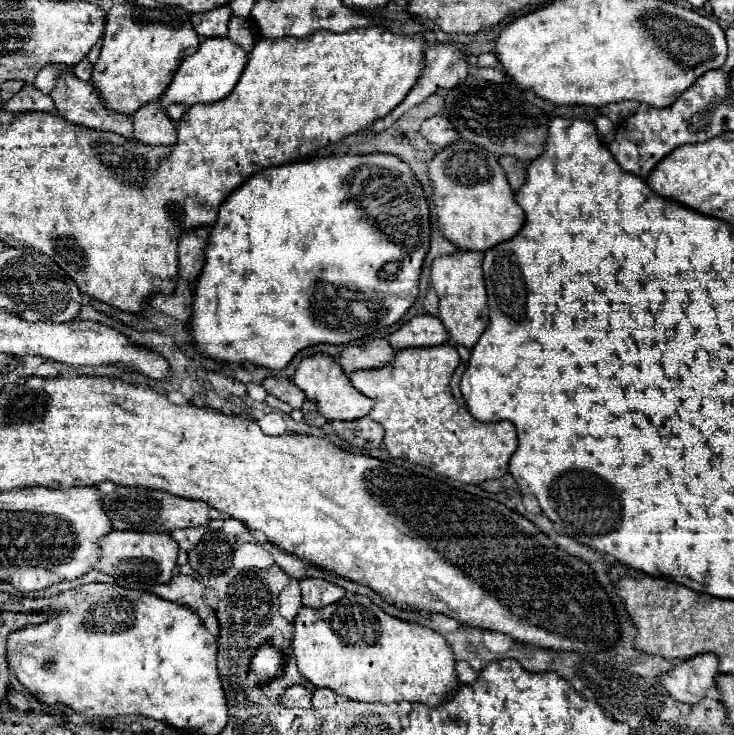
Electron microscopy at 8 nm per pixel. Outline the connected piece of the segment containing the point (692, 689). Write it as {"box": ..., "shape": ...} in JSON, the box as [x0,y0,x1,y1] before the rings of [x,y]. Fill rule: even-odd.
{"box":[660,654,718,704],"shape":[[[696,654],[660,674],[660,682],[674,700],[696,704],[704,698],[706,690],[714,686],[714,678],[718,676],[716,666],[718,658],[714,654]]]}

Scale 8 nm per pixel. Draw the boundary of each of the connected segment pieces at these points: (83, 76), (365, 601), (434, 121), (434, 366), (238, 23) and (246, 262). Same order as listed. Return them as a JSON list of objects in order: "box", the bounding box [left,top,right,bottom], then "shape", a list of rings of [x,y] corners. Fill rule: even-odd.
[{"box":[74,58,92,82],"shape":[[[88,58],[80,60],[76,66],[74,66],[74,76],[80,78],[82,82],[90,82],[92,80],[92,64]]]},{"box":[294,594,458,706],"shape":[[[346,594],[340,602],[334,602],[326,608],[308,608],[302,606],[294,618],[294,656],[298,670],[308,682],[318,688],[332,688],[336,694],[350,700],[364,702],[424,702],[428,706],[438,706],[444,702],[444,696],[458,688],[458,678],[454,672],[454,654],[450,644],[442,634],[422,626],[418,622],[408,622],[396,616],[386,614],[376,606],[368,596]]]},{"box":[420,116,456,148],"shape":[[[432,116],[432,118],[426,118],[422,122],[420,136],[424,136],[430,146],[444,148],[444,146],[448,146],[448,144],[454,142],[456,132],[452,130],[452,124],[448,122],[448,118],[444,118],[444,116]]]},{"box":[350,344,518,484],"shape":[[[452,344],[404,348],[386,366],[356,370],[350,380],[356,390],[374,400],[370,416],[384,426],[382,442],[392,458],[426,466],[440,476],[466,484],[502,478],[518,446],[516,428],[506,420],[484,424],[454,400],[448,382],[458,364],[460,356]]]},{"box":[228,16,258,52],"shape":[[[232,16],[232,20],[230,20],[228,38],[232,42],[236,42],[238,46],[242,46],[246,52],[250,52],[254,42],[258,40],[256,34],[252,34],[252,22],[248,22],[246,18],[238,18],[238,16]]]},{"box":[190,154,430,370],"shape":[[[370,154],[370,156],[328,156],[304,162],[292,162],[276,168],[262,170],[260,174],[252,176],[244,186],[236,188],[220,206],[218,220],[210,232],[210,238],[204,246],[204,266],[194,284],[194,302],[192,302],[192,316],[190,316],[190,336],[192,346],[200,354],[212,358],[214,362],[252,362],[270,370],[282,370],[288,362],[304,348],[314,344],[348,344],[352,340],[368,338],[370,334],[384,330],[398,322],[404,312],[414,304],[418,296],[418,276],[422,268],[422,260],[430,246],[430,214],[426,196],[414,178],[414,174],[390,154]],[[396,262],[398,268],[392,268],[392,274],[382,280],[378,272],[384,264]]]}]

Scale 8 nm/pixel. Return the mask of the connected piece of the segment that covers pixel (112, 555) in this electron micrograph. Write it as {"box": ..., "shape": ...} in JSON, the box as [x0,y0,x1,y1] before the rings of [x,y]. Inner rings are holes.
{"box":[98,532,180,584],"shape":[[[110,532],[100,540],[102,560],[98,564],[100,572],[106,572],[118,580],[126,582],[154,582],[166,584],[176,568],[176,556],[180,546],[170,534],[148,534],[148,532]]]}

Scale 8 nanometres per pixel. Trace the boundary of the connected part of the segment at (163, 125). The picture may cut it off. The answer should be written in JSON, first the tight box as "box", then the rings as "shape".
{"box":[132,102,176,146],"shape":[[[154,102],[142,106],[132,116],[136,140],[150,146],[172,146],[176,142],[176,124]]]}

